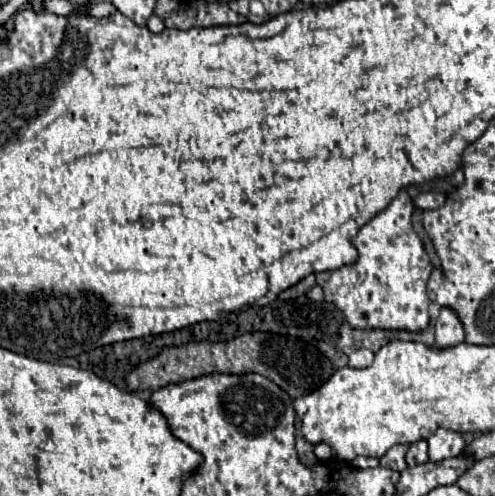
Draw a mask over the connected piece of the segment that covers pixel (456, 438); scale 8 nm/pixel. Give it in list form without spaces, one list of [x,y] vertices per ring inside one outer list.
[[[438,429],[426,441],[428,441],[428,457],[432,463],[458,455],[466,447],[462,435],[456,431],[450,431],[450,429]]]

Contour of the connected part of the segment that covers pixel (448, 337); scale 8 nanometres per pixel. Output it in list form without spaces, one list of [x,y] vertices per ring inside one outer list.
[[[442,307],[436,319],[436,347],[452,347],[464,341],[464,325],[450,307]]]

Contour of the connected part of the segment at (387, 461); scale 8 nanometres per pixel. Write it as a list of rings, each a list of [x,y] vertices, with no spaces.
[[[396,445],[380,459],[380,465],[394,469],[394,471],[404,471],[406,469],[404,457],[406,457],[406,445]]]

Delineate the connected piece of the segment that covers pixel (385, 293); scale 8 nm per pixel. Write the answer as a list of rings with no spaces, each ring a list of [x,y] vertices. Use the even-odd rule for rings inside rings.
[[[402,189],[396,199],[372,217],[354,237],[354,245],[360,253],[356,263],[338,271],[316,273],[316,283],[322,285],[326,301],[334,303],[352,327],[408,331],[422,331],[428,327],[430,299],[426,295],[426,281],[432,273],[432,265],[420,237],[412,229],[412,211],[414,203]]]

